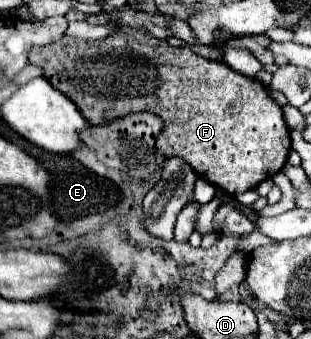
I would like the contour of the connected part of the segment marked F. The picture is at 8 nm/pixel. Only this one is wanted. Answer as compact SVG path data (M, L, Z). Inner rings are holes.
M119 26L119 32L103 40L59 40L51 46L43 46L31 52L31 64L45 70L47 80L69 96L81 114L93 124L125 118L125 112L153 112L163 120L163 130L155 140L155 148L163 156L179 156L187 160L193 170L219 186L227 194L241 194L257 188L263 180L275 176L287 162L291 150L289 128L283 118L283 110L267 94L267 88L255 78L243 76L229 68L225 62L207 60L193 52L189 46L171 46L151 38L145 30L129 30Z

